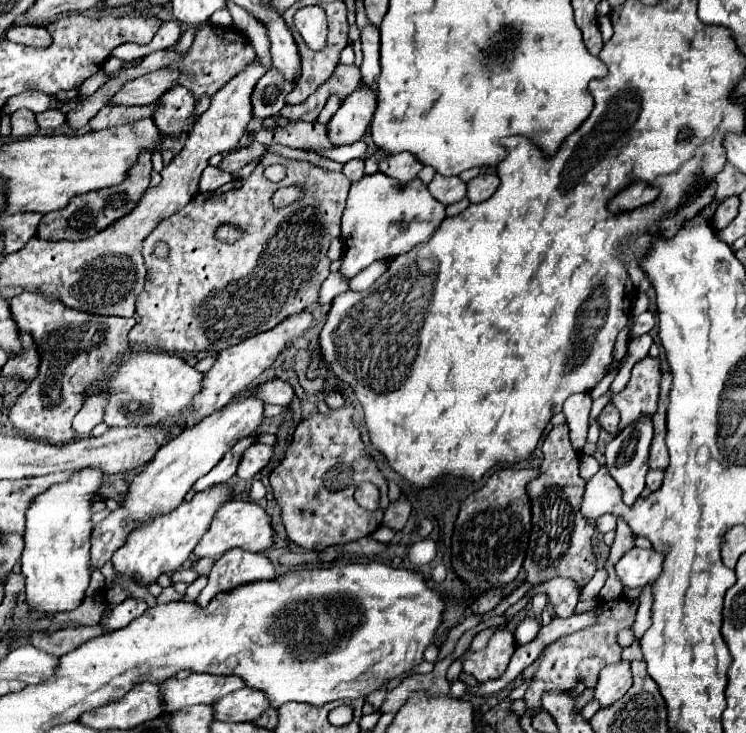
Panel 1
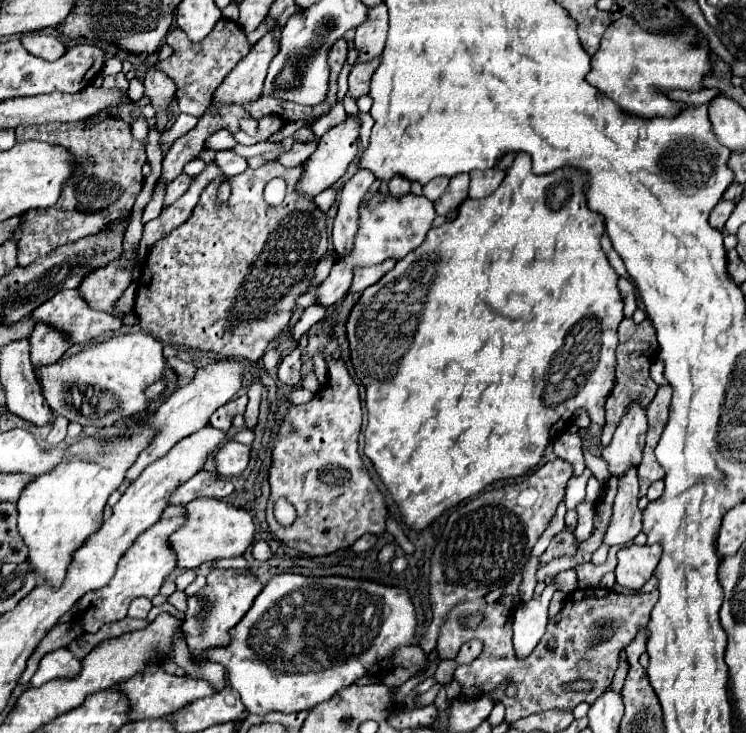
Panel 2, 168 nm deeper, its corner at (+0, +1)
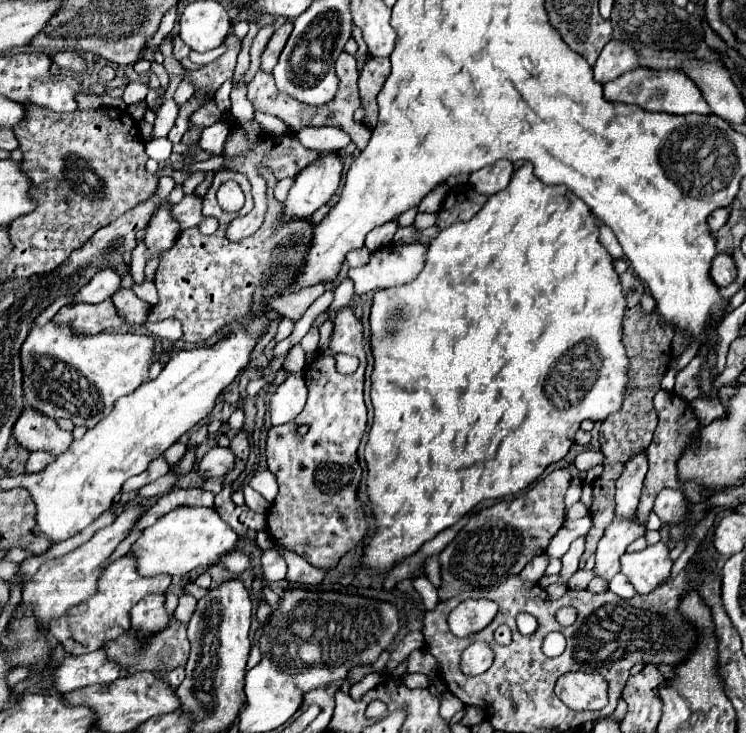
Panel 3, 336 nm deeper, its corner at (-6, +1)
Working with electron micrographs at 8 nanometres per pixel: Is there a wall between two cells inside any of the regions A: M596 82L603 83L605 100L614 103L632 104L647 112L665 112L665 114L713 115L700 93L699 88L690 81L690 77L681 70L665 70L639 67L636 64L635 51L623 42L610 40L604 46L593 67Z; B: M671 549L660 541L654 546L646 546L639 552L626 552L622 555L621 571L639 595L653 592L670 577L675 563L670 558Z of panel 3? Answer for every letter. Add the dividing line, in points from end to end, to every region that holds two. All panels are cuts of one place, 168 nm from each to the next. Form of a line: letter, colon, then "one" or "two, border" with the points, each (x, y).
A: two, border (638, 67), (621, 73), (617, 77), (603, 83)
B: one

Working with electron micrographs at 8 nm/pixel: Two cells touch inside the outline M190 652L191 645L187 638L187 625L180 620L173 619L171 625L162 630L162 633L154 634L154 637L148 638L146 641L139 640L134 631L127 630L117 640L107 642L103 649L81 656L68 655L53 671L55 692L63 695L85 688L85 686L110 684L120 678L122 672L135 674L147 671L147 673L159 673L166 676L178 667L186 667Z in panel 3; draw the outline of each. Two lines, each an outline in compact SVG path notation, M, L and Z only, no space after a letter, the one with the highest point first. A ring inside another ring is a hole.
M173 619L171 625L162 630L162 633L154 634L154 637L146 641L139 640L134 631L127 630L117 640L107 642L103 649L108 659L118 662L122 672L135 674L147 671L147 673L159 673L166 676L178 667L186 667L191 645L187 638L187 625L180 620Z
M98 649L81 656L68 655L61 662L61 665L53 671L52 678L55 681L56 694L63 695L73 690L85 688L85 686L110 684L120 678L121 674L122 669L118 662L114 661L114 659L108 659L104 649Z

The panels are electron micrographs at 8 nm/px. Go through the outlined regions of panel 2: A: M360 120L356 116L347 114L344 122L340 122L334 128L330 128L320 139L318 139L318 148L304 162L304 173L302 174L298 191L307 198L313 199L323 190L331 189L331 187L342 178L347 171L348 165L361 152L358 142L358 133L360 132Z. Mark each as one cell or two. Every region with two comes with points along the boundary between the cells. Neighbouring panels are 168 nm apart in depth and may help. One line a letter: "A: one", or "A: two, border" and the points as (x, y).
A: one

